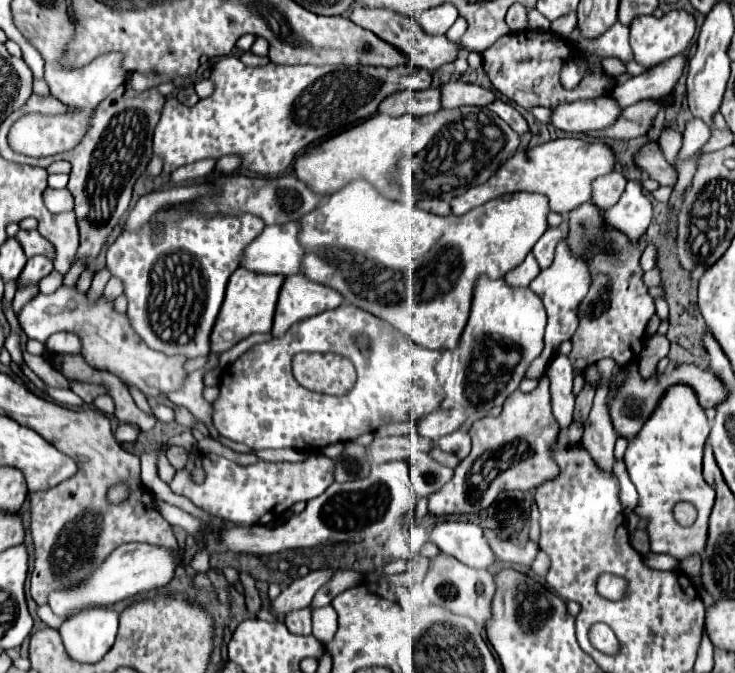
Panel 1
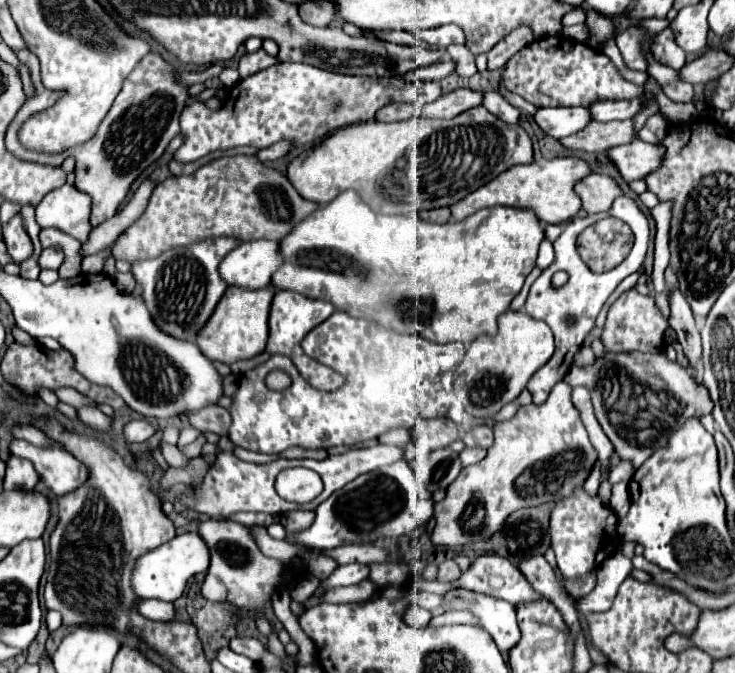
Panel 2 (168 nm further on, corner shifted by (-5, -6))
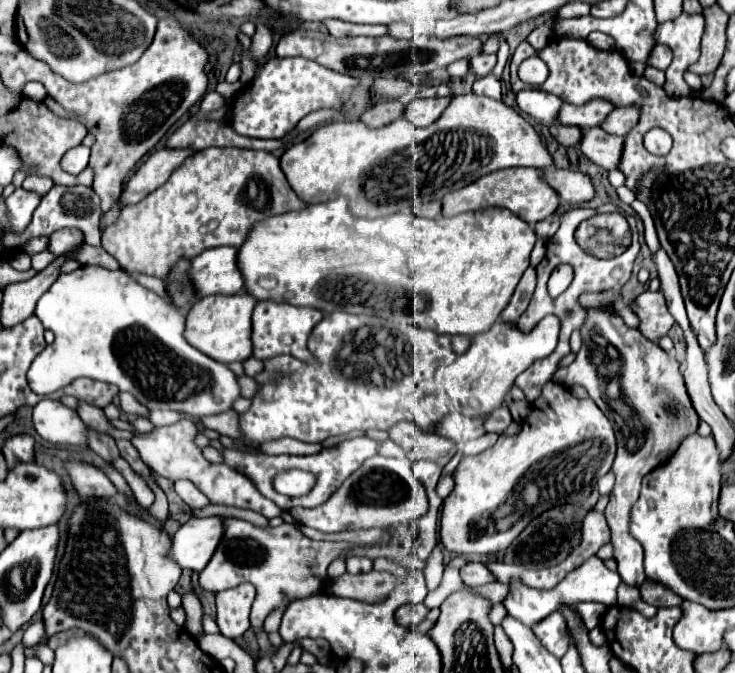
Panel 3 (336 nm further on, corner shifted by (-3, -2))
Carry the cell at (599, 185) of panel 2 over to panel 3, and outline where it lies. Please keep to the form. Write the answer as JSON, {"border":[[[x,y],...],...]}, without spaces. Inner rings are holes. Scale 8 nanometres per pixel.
{"border":[[[548,168],[542,172],[542,180],[556,190],[562,202],[568,202],[568,204],[582,204],[592,200],[594,196],[594,186],[590,178],[582,172]]]}

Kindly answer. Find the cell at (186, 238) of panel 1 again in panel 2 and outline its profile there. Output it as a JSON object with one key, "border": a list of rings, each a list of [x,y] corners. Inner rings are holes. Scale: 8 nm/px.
{"border":[[[220,236],[212,240],[200,240],[190,246],[172,248],[158,258],[132,262],[132,274],[140,286],[142,300],[146,302],[154,324],[164,330],[164,334],[182,340],[196,340],[198,332],[206,326],[226,290],[226,282],[218,274],[218,266],[222,258],[236,246],[240,246],[238,238]]]}

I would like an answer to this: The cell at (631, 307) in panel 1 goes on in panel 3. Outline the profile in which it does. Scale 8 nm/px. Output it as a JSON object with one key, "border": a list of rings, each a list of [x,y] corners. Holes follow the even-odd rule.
{"border":[[[646,290],[636,298],[632,308],[640,316],[640,332],[652,342],[668,334],[668,330],[674,326],[674,318],[672,314],[668,314],[668,306],[664,302],[662,292]]]}

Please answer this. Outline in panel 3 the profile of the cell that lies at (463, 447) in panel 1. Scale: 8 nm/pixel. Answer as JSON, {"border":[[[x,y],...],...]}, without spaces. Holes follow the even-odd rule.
{"border":[[[504,404],[502,408],[494,410],[494,412],[486,418],[484,428],[486,428],[486,432],[498,432],[498,434],[502,434],[508,424],[510,424],[510,410],[508,410],[508,404]]]}

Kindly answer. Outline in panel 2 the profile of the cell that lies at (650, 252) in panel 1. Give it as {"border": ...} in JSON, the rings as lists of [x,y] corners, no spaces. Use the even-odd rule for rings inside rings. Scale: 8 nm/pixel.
{"border":[[[640,270],[640,272],[631,274],[619,284],[616,290],[610,295],[610,297],[606,301],[606,304],[605,304],[606,307],[602,309],[602,311],[600,312],[596,320],[596,323],[597,323],[596,325],[598,325],[598,322],[599,324],[604,323],[606,312],[608,311],[608,308],[610,307],[610,305],[612,305],[620,297],[620,295],[622,295],[624,292],[630,290],[630,288],[633,288],[636,285],[638,278],[640,274],[642,274],[642,272],[644,272],[644,270]]]}

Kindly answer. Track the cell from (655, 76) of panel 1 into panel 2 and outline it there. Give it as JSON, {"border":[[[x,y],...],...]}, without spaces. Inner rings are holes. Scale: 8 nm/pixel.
{"border":[[[644,96],[632,98],[632,100],[606,100],[606,102],[594,102],[590,106],[592,118],[598,122],[610,122],[610,120],[628,120],[638,114],[642,108],[642,102],[646,102]]]}

